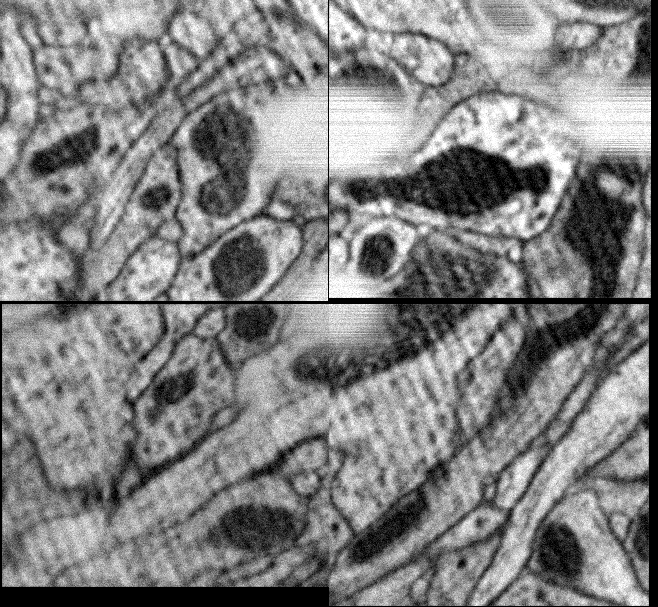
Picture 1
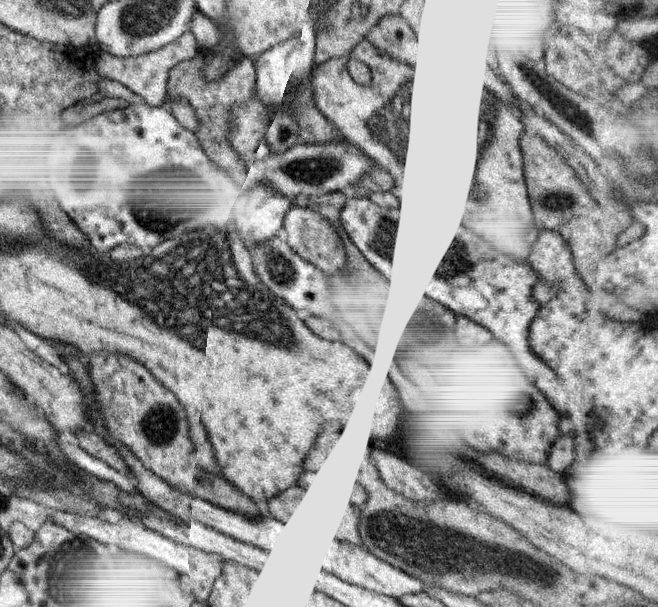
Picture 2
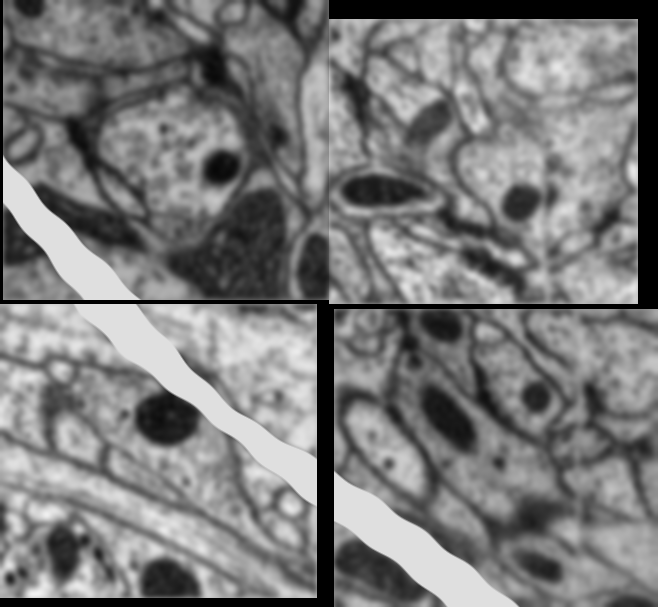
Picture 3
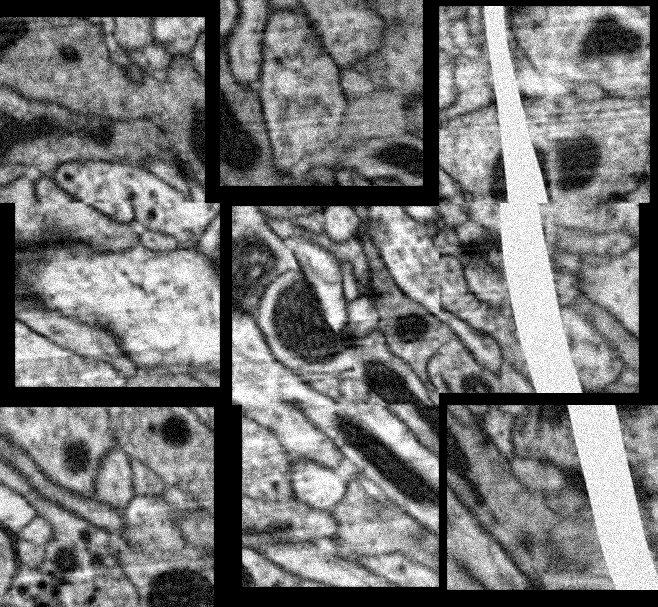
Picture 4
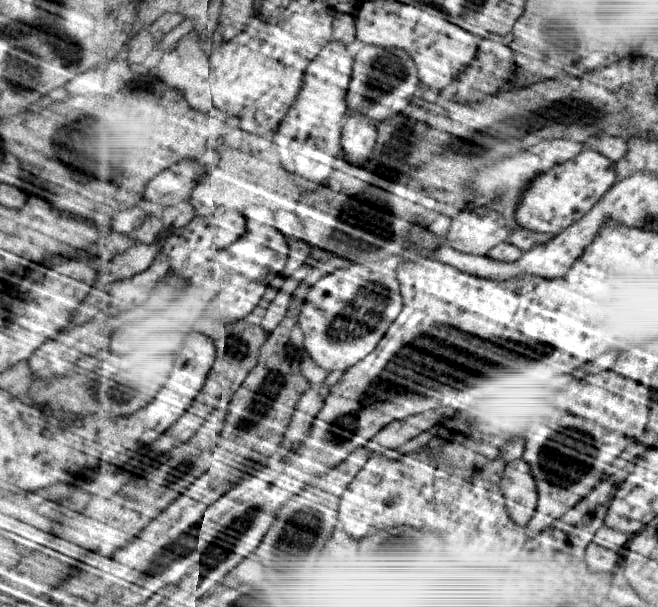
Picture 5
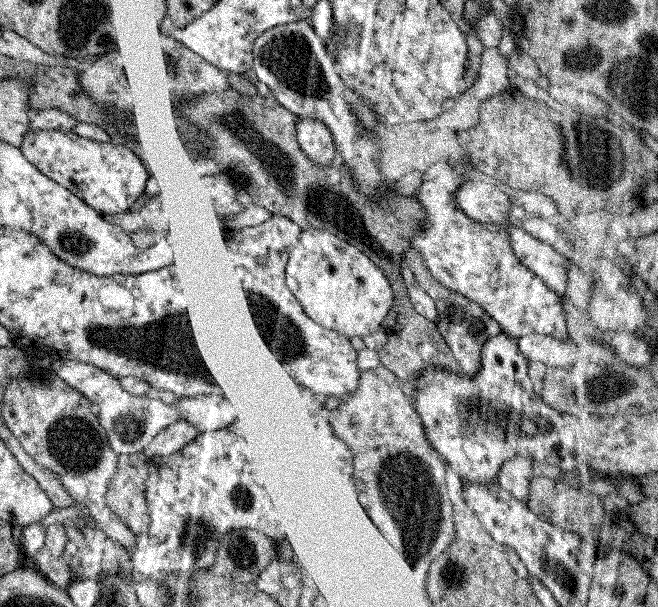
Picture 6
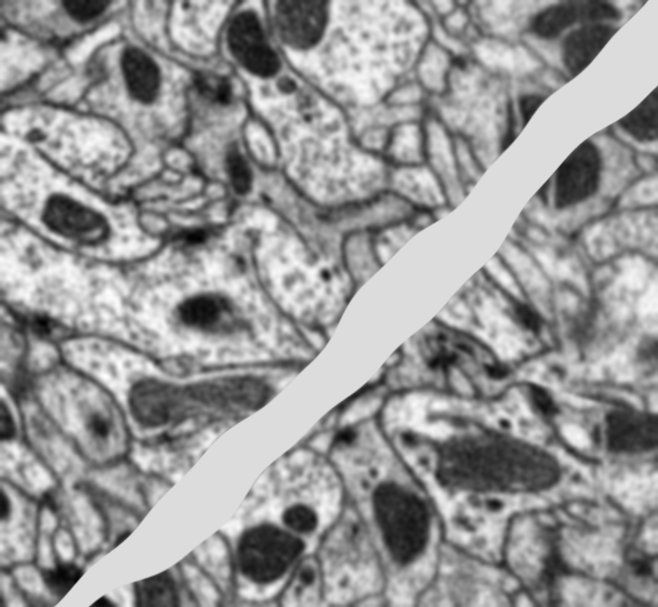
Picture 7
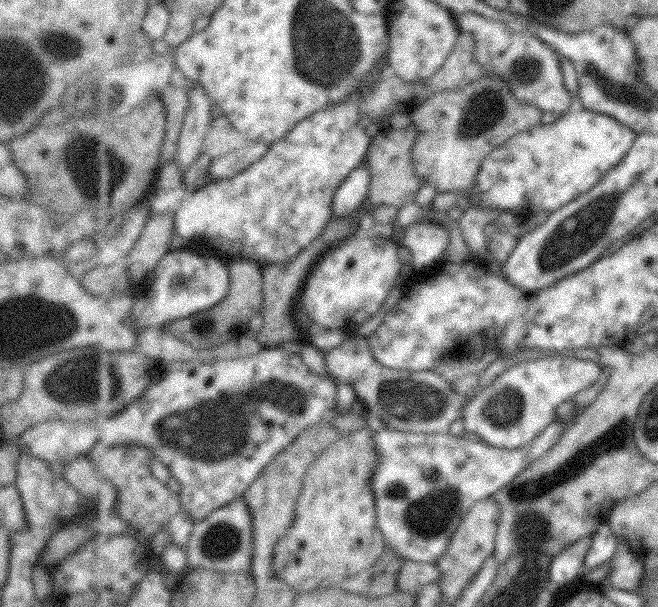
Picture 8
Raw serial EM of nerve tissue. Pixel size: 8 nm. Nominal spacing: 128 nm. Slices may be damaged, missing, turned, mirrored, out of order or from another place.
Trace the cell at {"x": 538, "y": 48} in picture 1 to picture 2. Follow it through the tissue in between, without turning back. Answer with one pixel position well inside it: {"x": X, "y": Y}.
{"x": 154, "y": 15}

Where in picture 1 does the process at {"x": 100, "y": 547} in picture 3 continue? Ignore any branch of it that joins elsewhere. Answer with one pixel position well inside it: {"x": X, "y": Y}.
{"x": 575, "y": 546}

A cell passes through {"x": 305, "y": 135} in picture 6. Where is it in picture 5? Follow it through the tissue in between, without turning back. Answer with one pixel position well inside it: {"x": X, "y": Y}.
{"x": 359, "y": 135}

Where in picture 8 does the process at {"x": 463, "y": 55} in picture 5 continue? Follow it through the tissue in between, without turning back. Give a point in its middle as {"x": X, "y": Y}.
{"x": 421, "y": 34}

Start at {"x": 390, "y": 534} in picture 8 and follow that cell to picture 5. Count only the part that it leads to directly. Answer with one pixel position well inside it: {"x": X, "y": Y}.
{"x": 471, "y": 515}

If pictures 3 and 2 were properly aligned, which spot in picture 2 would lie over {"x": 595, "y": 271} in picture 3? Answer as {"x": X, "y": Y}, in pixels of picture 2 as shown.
{"x": 650, "y": 262}

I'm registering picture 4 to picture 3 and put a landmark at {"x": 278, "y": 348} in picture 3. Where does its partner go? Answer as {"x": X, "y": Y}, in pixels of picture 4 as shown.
{"x": 281, "y": 388}

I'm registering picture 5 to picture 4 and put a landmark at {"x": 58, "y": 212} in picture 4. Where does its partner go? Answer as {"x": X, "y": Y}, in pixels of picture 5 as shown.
{"x": 602, "y": 229}

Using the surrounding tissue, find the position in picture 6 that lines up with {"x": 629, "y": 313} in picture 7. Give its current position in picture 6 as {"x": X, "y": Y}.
{"x": 656, "y": 285}

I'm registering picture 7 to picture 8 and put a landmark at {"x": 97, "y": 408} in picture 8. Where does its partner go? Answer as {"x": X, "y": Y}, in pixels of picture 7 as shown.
{"x": 609, "y": 449}

